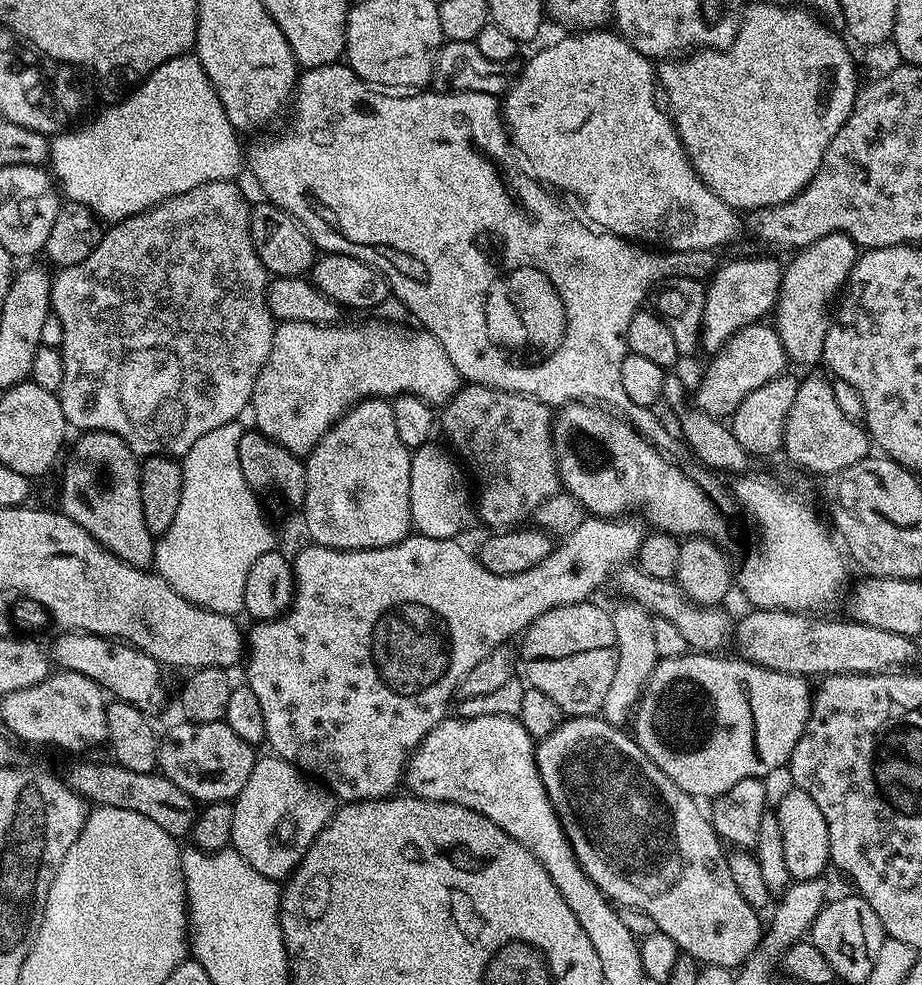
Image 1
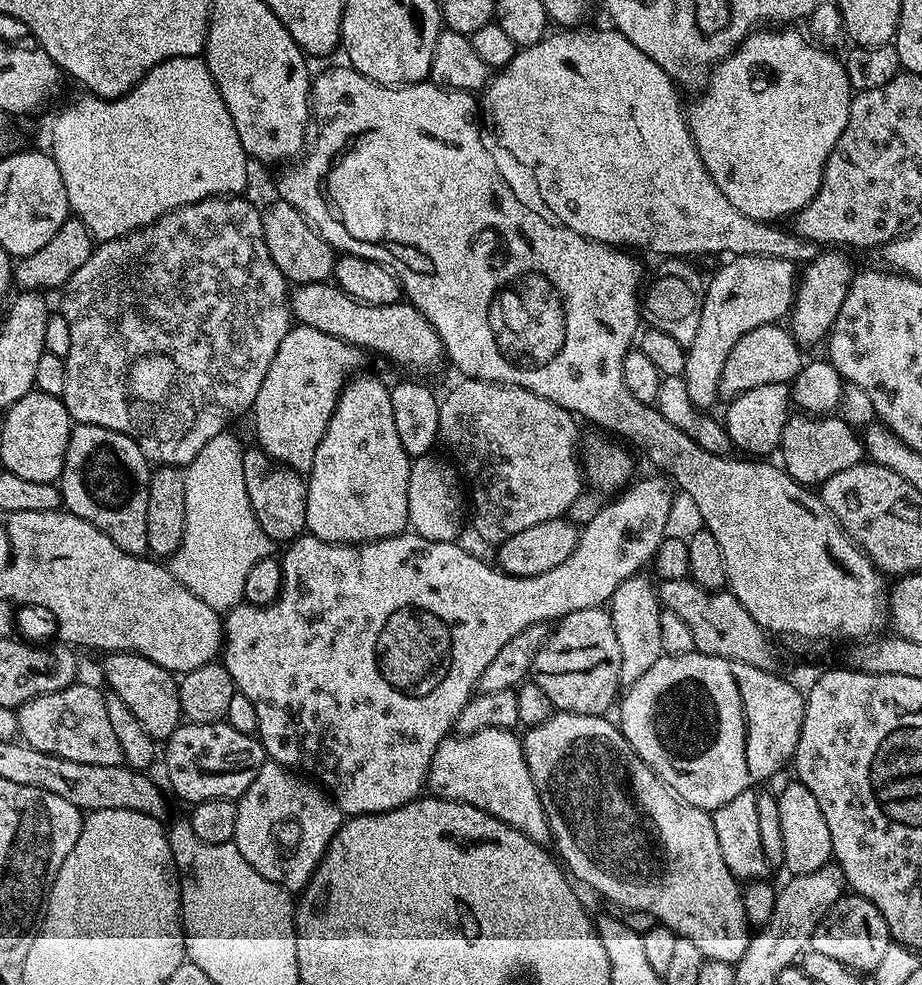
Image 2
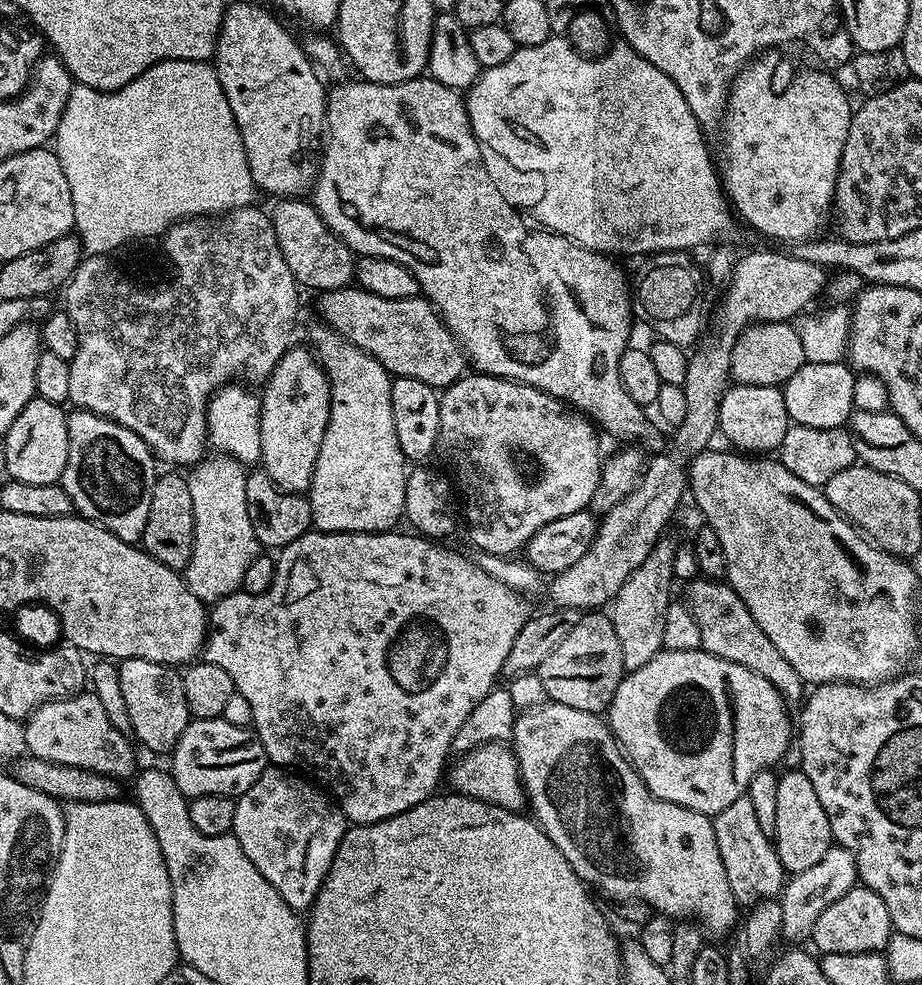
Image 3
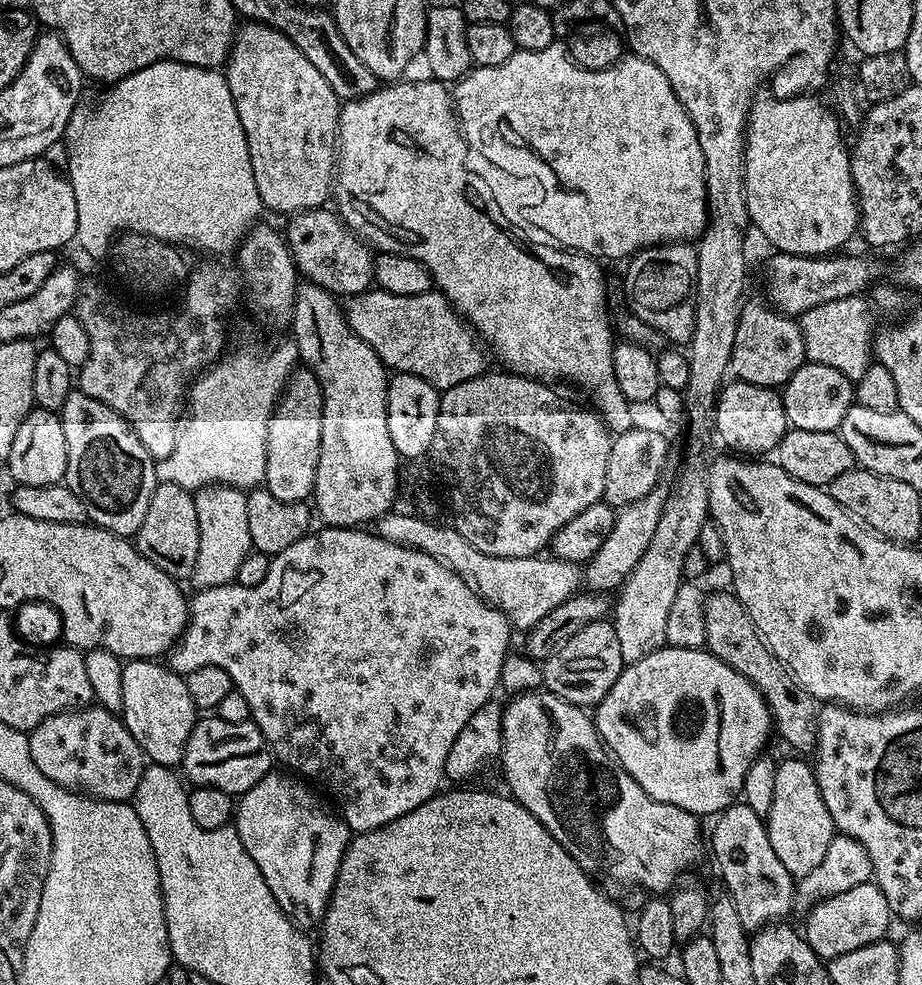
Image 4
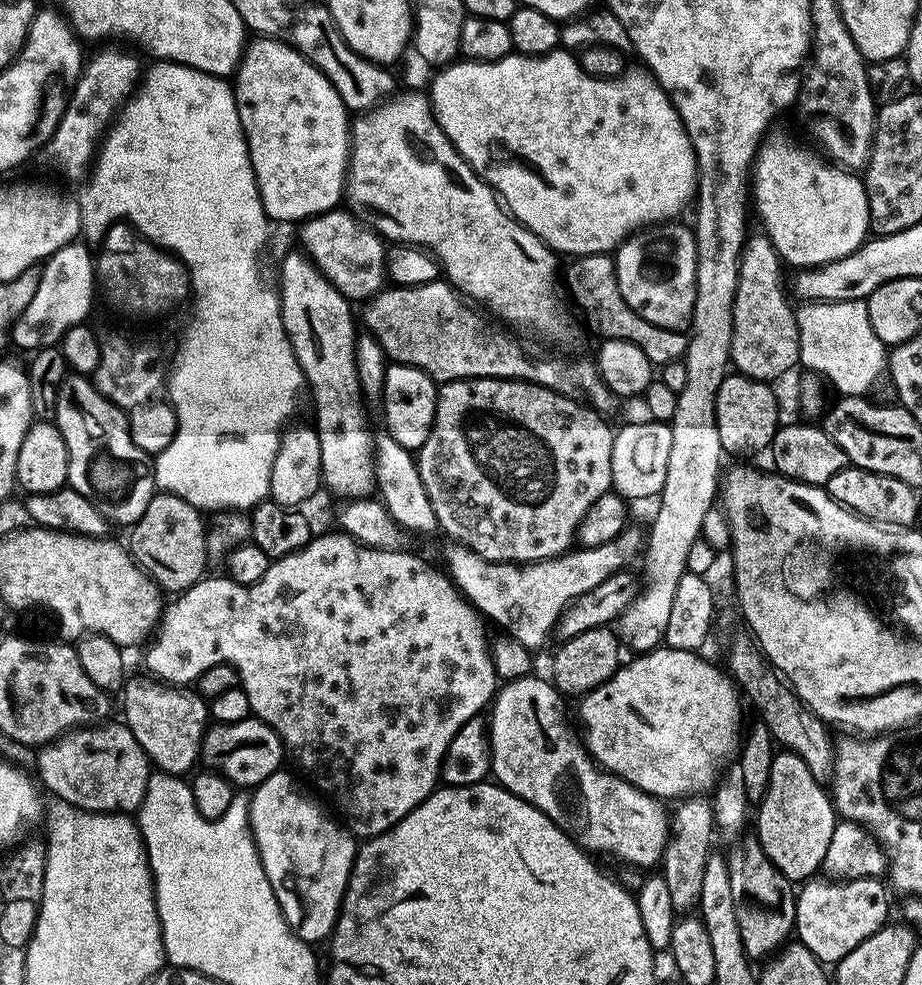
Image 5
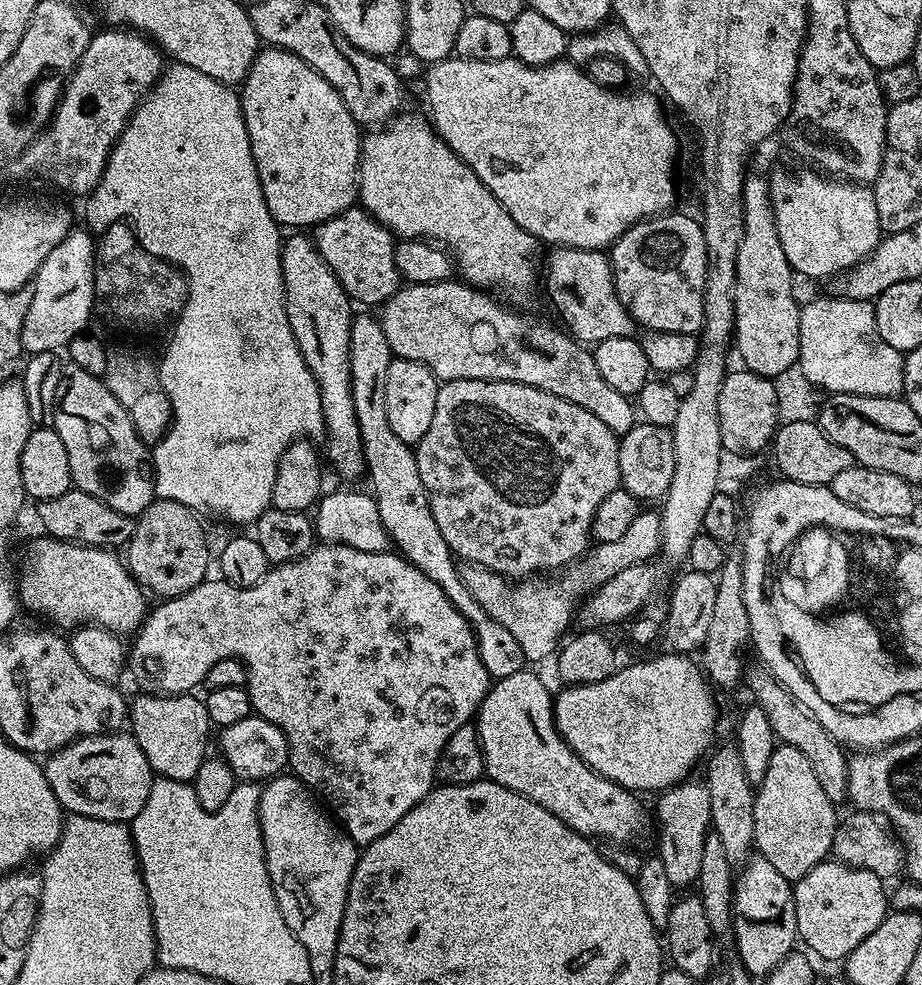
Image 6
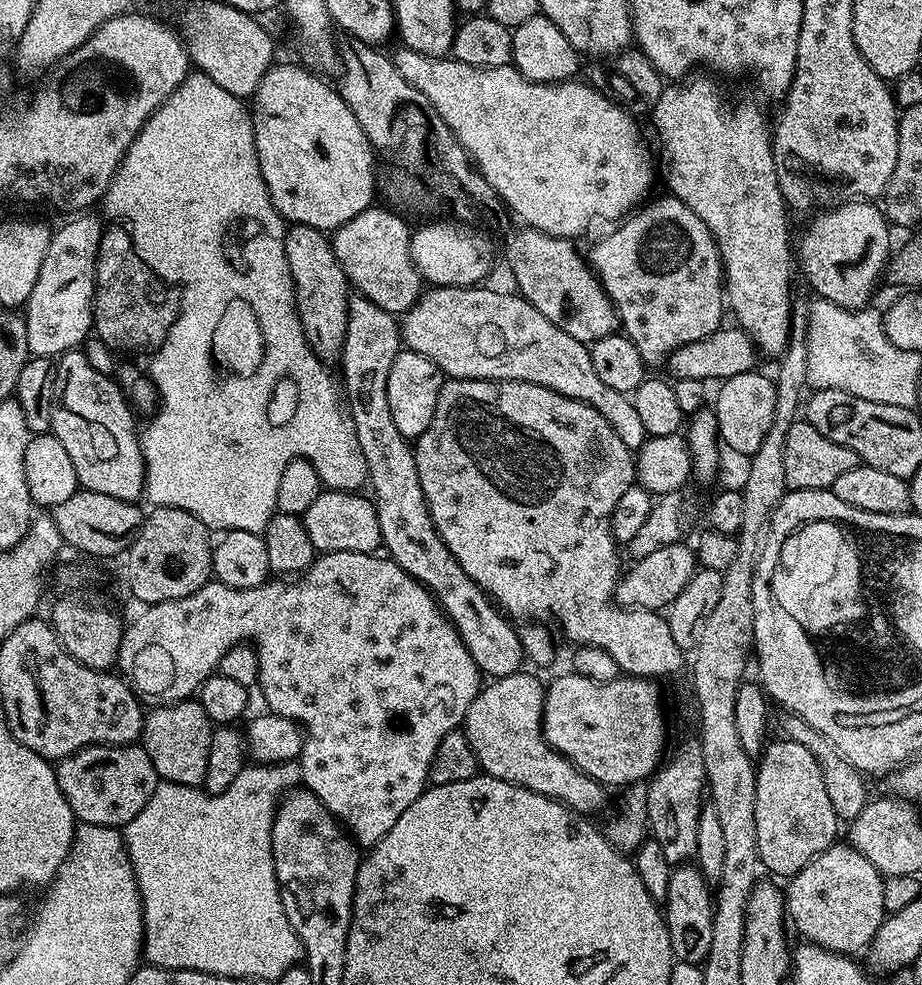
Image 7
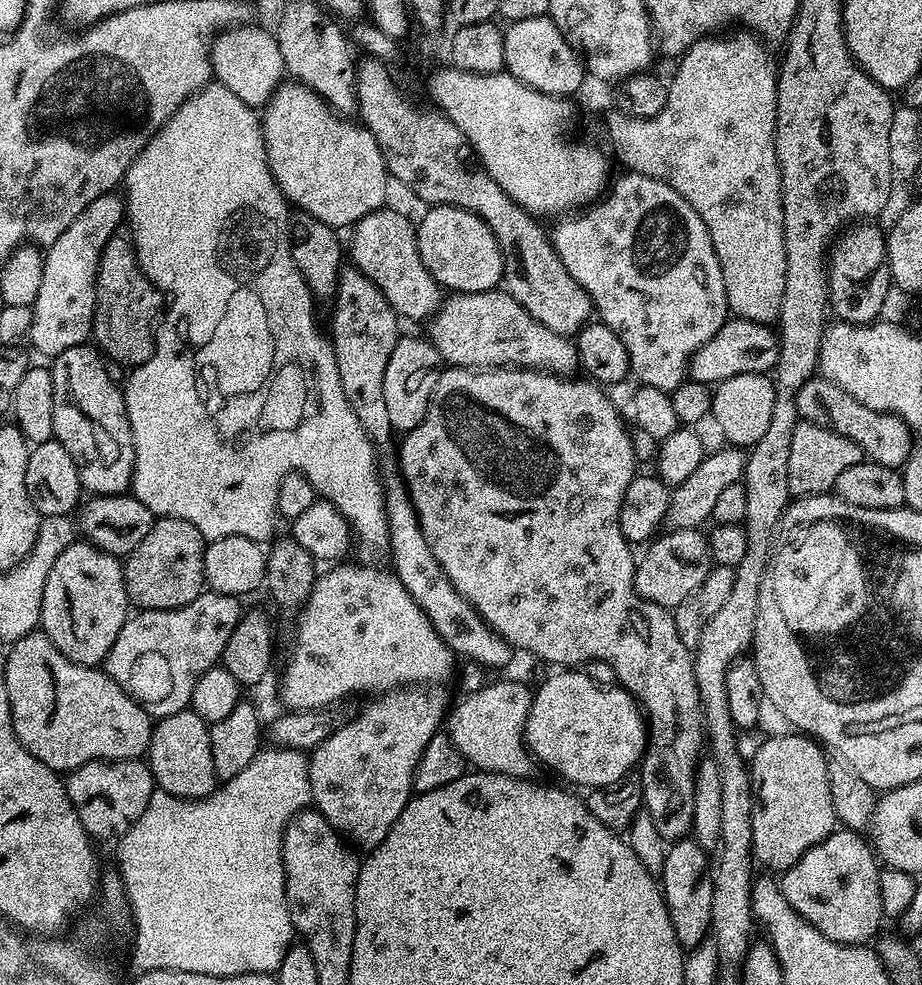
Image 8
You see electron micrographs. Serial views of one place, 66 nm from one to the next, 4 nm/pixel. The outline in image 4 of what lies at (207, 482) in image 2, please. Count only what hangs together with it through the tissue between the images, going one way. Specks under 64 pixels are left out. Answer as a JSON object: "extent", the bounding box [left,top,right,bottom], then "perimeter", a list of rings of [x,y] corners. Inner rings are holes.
{"extent":[191,484,253,589],"perimeter":[[[210,484],[199,489],[195,493],[195,498],[198,510],[198,562],[194,562],[191,583],[196,583],[197,589],[231,584],[238,574],[238,566],[242,566],[242,562],[246,562],[248,553],[253,551],[250,521],[246,519],[248,497],[241,489],[232,488],[228,484]]]}

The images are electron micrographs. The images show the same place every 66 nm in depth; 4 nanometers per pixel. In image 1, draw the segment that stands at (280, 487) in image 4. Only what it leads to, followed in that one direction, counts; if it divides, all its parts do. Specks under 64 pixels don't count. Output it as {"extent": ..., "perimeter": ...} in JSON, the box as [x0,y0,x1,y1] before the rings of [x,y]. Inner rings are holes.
{"extent":[250,322,462,458],"perimeter":[[[280,322],[276,325],[276,333],[272,339],[270,346],[270,354],[266,358],[266,362],[262,366],[262,370],[258,370],[258,378],[254,382],[254,390],[252,391],[252,402],[250,412],[256,415],[255,427],[265,436],[274,442],[278,442],[286,450],[290,450],[295,456],[304,458],[311,452],[312,447],[326,435],[339,420],[348,413],[356,404],[360,404],[364,400],[373,398],[395,398],[398,396],[417,396],[422,398],[428,404],[433,406],[443,406],[454,398],[454,394],[460,391],[462,387],[462,378],[458,374],[458,370],[454,370],[454,362],[450,362],[450,358],[446,354],[446,350],[442,350],[442,346],[438,342],[438,338],[434,338],[429,332],[423,330],[415,330],[411,332],[406,328],[394,328],[390,324],[344,324],[345,322],[337,322],[334,324],[315,324],[314,322]]]}

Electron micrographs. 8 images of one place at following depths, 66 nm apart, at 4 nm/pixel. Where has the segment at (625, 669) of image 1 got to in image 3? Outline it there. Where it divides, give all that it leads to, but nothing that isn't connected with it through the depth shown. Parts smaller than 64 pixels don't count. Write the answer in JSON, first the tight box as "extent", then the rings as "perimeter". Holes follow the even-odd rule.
{"extent":[610,538,677,672],"perimeter":[[[661,538],[646,554],[646,562],[626,578],[622,590],[618,590],[616,599],[610,605],[610,615],[614,634],[618,634],[619,645],[622,646],[622,662],[628,672],[638,670],[638,666],[646,666],[650,658],[654,658],[664,648],[664,623],[666,610],[673,603],[672,584],[674,585],[674,554],[677,541]]]}

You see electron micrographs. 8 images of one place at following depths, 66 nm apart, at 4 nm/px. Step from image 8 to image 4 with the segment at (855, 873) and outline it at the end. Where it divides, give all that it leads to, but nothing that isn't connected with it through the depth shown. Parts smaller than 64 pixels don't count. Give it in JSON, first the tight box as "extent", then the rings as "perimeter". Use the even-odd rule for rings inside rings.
{"extent":[802,882,894,962],"perimeter":[[[875,882],[862,886],[854,886],[854,890],[842,890],[842,894],[828,896],[825,900],[817,900],[811,908],[807,909],[808,921],[802,927],[802,935],[808,945],[818,954],[821,960],[827,962],[838,958],[838,954],[850,954],[850,950],[858,950],[858,946],[870,946],[874,942],[885,939],[889,935],[888,923],[894,920],[890,906],[886,902],[886,894]]]}

